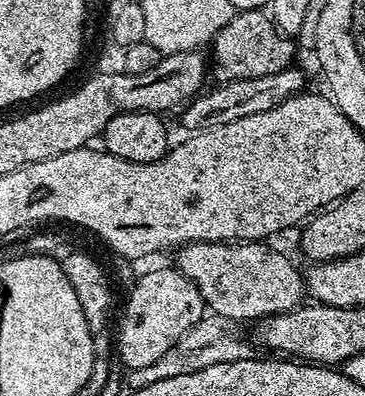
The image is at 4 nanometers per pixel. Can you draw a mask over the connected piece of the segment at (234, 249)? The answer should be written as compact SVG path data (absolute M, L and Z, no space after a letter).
M190 241L178 250L177 268L195 284L197 291L201 291L204 306L214 316L224 317L236 323L254 323L260 317L288 313L291 309L299 308L305 301L305 282L301 269L285 254L278 253L267 245L270 244L263 241Z

